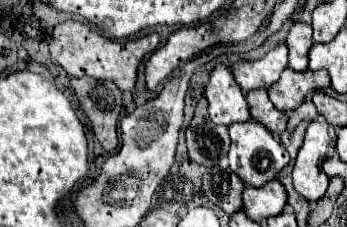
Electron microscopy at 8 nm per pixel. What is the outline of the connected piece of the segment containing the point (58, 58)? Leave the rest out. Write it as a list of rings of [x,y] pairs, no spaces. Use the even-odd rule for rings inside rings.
[[[66,20],[54,28],[54,36],[50,42],[50,54],[56,64],[60,64],[70,76],[92,76],[98,80],[116,82],[122,92],[130,92],[138,78],[140,62],[150,56],[160,44],[158,34],[148,34],[138,40],[118,42],[94,32],[88,24]]]

